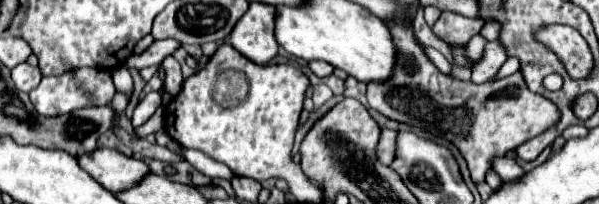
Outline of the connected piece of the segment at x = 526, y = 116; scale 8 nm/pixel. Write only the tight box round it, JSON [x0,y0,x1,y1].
[368,23,560,185]

